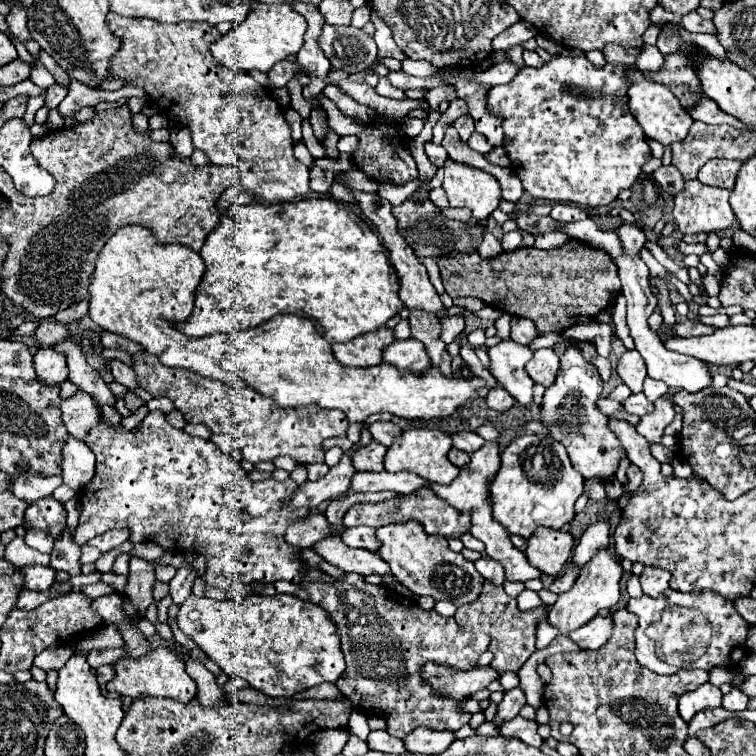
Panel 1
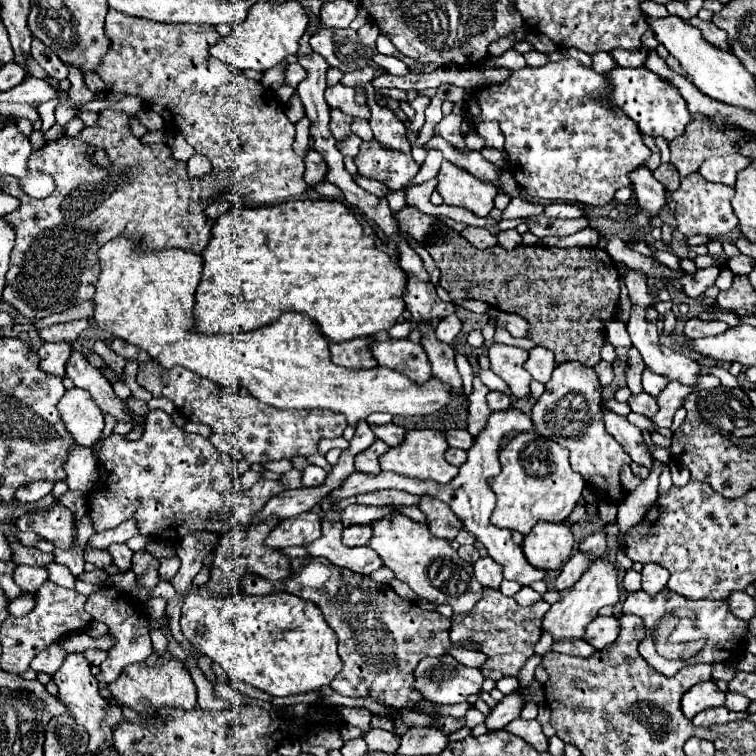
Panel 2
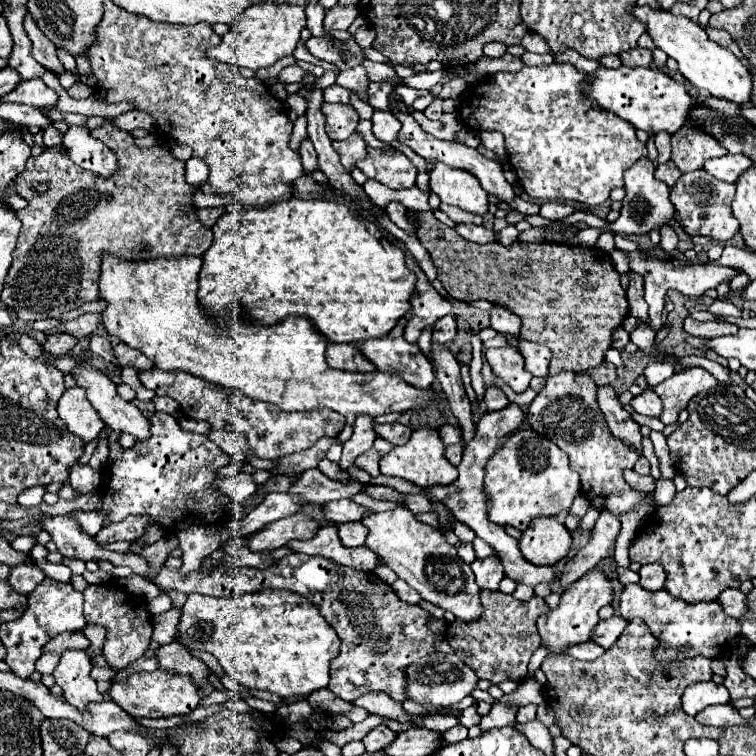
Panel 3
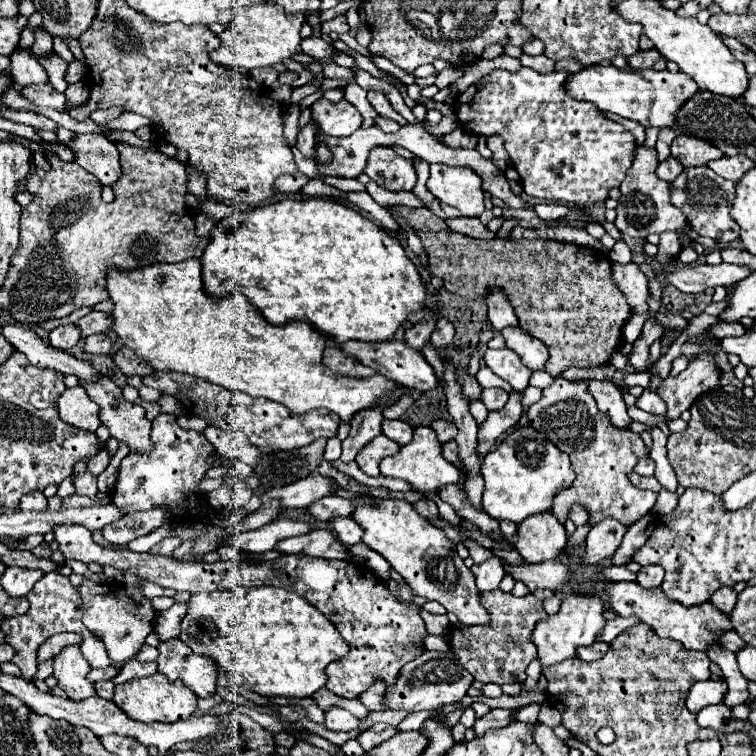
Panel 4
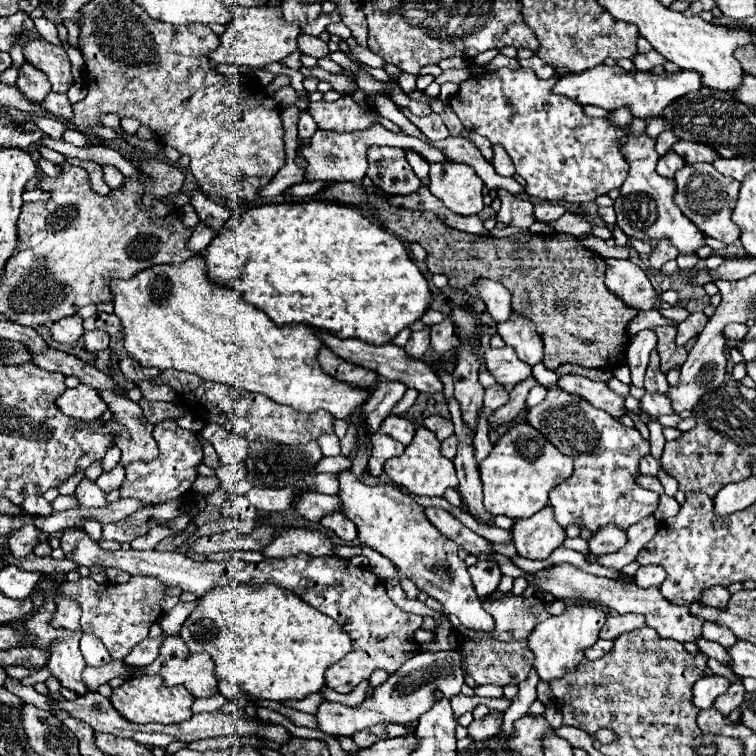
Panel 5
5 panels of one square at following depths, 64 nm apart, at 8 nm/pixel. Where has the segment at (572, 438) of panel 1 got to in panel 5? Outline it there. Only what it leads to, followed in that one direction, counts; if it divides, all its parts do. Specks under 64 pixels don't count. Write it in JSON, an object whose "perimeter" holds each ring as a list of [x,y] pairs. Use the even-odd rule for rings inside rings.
{"perimeter":[[[560,388],[548,390],[546,400],[528,410],[526,420],[574,460],[572,476],[550,492],[550,506],[562,528],[576,524],[580,528],[586,526],[592,534],[596,528],[604,528],[604,524],[616,524],[616,528],[628,530],[632,524],[656,512],[660,496],[636,482],[640,476],[638,462],[650,452],[648,440],[636,428],[624,426],[620,420],[608,416],[608,412],[590,406],[578,396],[568,396]]]}

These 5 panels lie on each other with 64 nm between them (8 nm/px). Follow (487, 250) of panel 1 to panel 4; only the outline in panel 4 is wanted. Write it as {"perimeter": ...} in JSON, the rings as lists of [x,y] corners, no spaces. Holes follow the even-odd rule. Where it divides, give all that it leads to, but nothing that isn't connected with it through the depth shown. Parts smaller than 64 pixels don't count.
{"perimeter":[[[460,216],[460,218],[446,218],[446,224],[448,224],[450,230],[466,234],[470,238],[494,238],[496,236],[478,218],[464,218],[464,216]]]}

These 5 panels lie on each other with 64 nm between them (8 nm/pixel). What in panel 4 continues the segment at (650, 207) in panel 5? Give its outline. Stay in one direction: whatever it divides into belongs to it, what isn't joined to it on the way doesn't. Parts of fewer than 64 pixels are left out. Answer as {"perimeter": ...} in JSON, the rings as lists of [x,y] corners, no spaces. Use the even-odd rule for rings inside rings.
{"perimeter":[[[640,144],[634,148],[632,156],[632,166],[626,172],[626,178],[620,184],[622,196],[618,198],[618,218],[616,218],[616,228],[632,238],[648,238],[650,234],[662,234],[662,232],[674,232],[678,234],[680,244],[684,244],[682,236],[688,236],[692,240],[692,230],[688,230],[688,220],[686,216],[670,202],[670,190],[672,186],[656,176],[656,166],[658,166],[658,156],[654,148],[648,148],[646,144]]]}

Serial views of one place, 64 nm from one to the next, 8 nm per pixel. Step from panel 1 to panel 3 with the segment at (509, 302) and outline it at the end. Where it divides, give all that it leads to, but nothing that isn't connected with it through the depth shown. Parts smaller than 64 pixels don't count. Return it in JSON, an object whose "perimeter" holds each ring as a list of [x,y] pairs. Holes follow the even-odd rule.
{"perimeter":[[[416,212],[416,220],[420,220],[420,228],[416,228],[420,244],[428,250],[438,280],[444,284],[446,292],[464,302],[488,300],[492,304],[500,304],[510,308],[522,320],[520,336],[532,342],[540,342],[552,350],[552,360],[548,374],[556,372],[584,372],[588,368],[596,368],[604,362],[606,350],[612,346],[612,332],[622,326],[628,314],[626,292],[620,286],[620,274],[616,272],[610,254],[600,248],[588,248],[578,244],[556,244],[556,242],[514,242],[512,246],[502,246],[500,242],[476,244],[464,240],[456,234],[454,228],[438,222],[432,212]]]}

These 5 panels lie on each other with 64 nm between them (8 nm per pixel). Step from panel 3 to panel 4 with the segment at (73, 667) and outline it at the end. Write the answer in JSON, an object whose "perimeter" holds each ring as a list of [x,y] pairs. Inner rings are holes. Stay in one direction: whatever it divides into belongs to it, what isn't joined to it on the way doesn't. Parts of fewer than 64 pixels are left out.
{"perimeter":[[[64,646],[62,652],[52,660],[52,666],[54,666],[54,676],[58,680],[58,686],[72,700],[84,700],[96,694],[94,686],[86,680],[90,666],[82,658],[78,646]]]}

